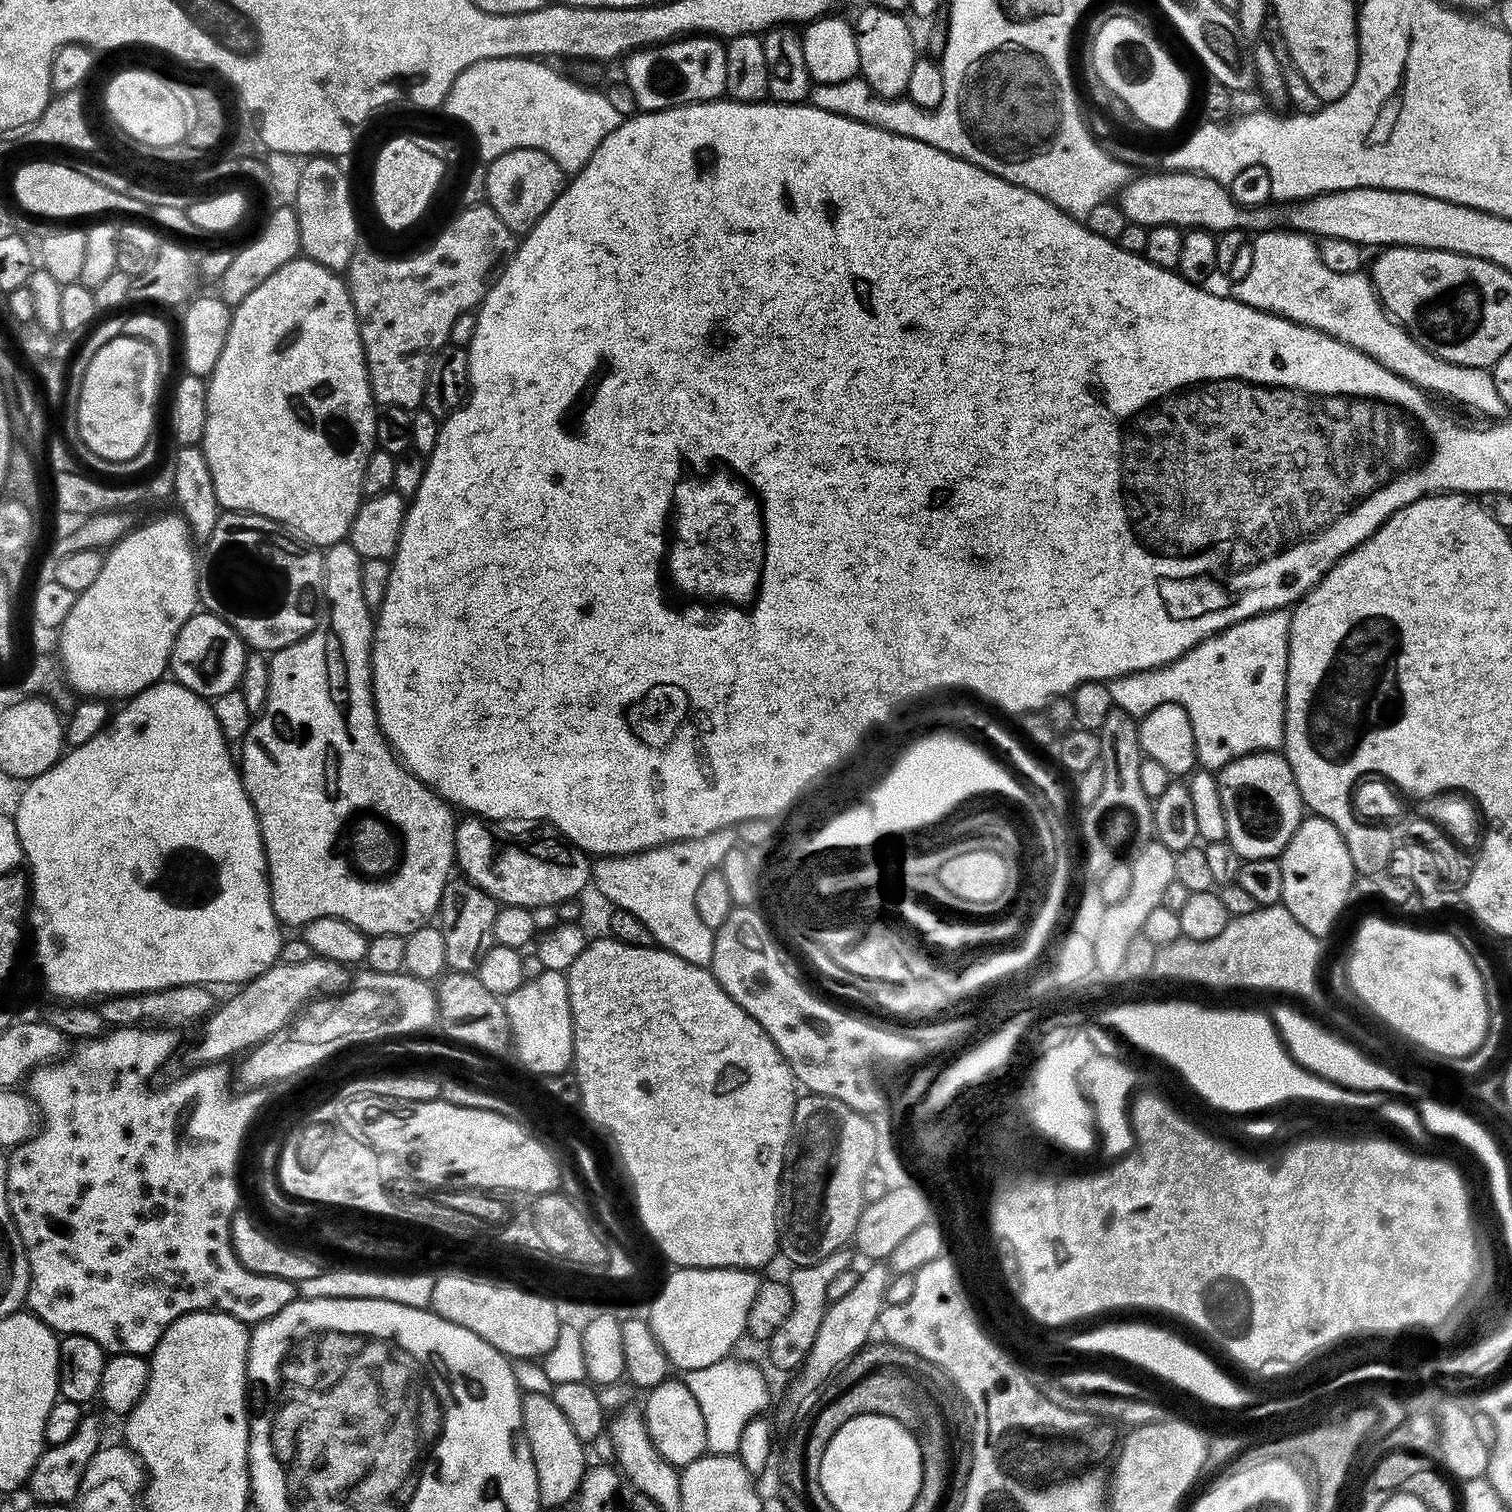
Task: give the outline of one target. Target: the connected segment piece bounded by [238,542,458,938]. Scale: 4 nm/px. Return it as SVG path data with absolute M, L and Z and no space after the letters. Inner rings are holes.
M347 542L327 545L324 552L324 600L326 601L326 620L328 616L328 628L318 626L308 636L302 637L298 642L294 642L290 646L286 646L282 650L271 653L268 665L270 666L270 690L266 694L266 702L264 709L253 719L252 725L248 728L248 732L244 735L242 743L238 748L238 767L240 776L244 779L244 789L250 798L250 802L256 811L256 817L260 823L260 833L264 839L264 853L266 854L266 862L268 863L268 885L270 886L270 894L272 895L272 905L274 906L274 914L281 925L297 924L303 926L309 924L311 920L317 920L323 916L330 918L338 918L350 922L350 926L354 926L359 932L363 932L365 936L371 938L378 935L398 935L400 937L409 936L414 930L425 927L429 923L428 920L437 915L440 910L440 899L443 897L444 887L450 881L450 877L454 872L454 861L456 859L456 825L457 817L452 817L453 809L448 801L439 796L433 788L427 788L425 784L414 774L410 774L407 768L400 763L397 755L393 752L392 747L388 745L386 737L380 733L380 724L376 720L376 707L374 706L374 698L372 697L372 630L374 627L374 612L366 606L366 598L362 594L362 566L364 560L358 554L358 550L354 550L354 546Z

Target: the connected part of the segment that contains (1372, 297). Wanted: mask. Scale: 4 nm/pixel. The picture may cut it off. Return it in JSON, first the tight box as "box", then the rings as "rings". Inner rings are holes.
{"box":[1231,230,1510,418],"rings":[[[1295,230],[1280,231],[1263,233],[1264,248],[1254,247],[1254,263],[1246,278],[1231,285],[1233,300],[1240,300],[1246,306],[1254,306],[1264,312],[1273,312],[1276,316],[1285,316],[1295,324],[1305,324],[1335,340],[1346,342],[1351,348],[1374,357],[1379,364],[1410,383],[1437,397],[1450,396],[1458,403],[1488,416],[1484,418],[1504,418],[1509,415],[1510,409],[1498,395],[1498,386],[1494,386],[1489,369],[1458,366],[1454,362],[1439,360],[1384,311],[1376,288],[1363,271],[1338,273],[1330,270],[1322,262],[1315,239],[1306,238],[1305,233]]]}

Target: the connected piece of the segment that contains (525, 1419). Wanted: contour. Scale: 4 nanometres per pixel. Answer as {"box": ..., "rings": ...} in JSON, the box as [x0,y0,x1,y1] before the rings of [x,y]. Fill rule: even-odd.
{"box":[522,1392,586,1509],"rings":[[[532,1392],[522,1399],[522,1422],[524,1433],[534,1458],[534,1470],[538,1470],[538,1490],[540,1503],[545,1509],[560,1508],[575,1501],[580,1483],[584,1477],[586,1445],[566,1422],[566,1417],[558,1406],[554,1406],[551,1395],[545,1392]]]}

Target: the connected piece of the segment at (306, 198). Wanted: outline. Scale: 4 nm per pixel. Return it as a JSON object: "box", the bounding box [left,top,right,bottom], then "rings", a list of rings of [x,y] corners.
{"box":[294,154,360,274],"rings":[[[317,154],[303,161],[294,207],[300,230],[300,250],[307,259],[340,274],[347,269],[350,258],[358,250],[360,228],[352,209],[352,188],[348,176],[340,169],[339,159]]]}

